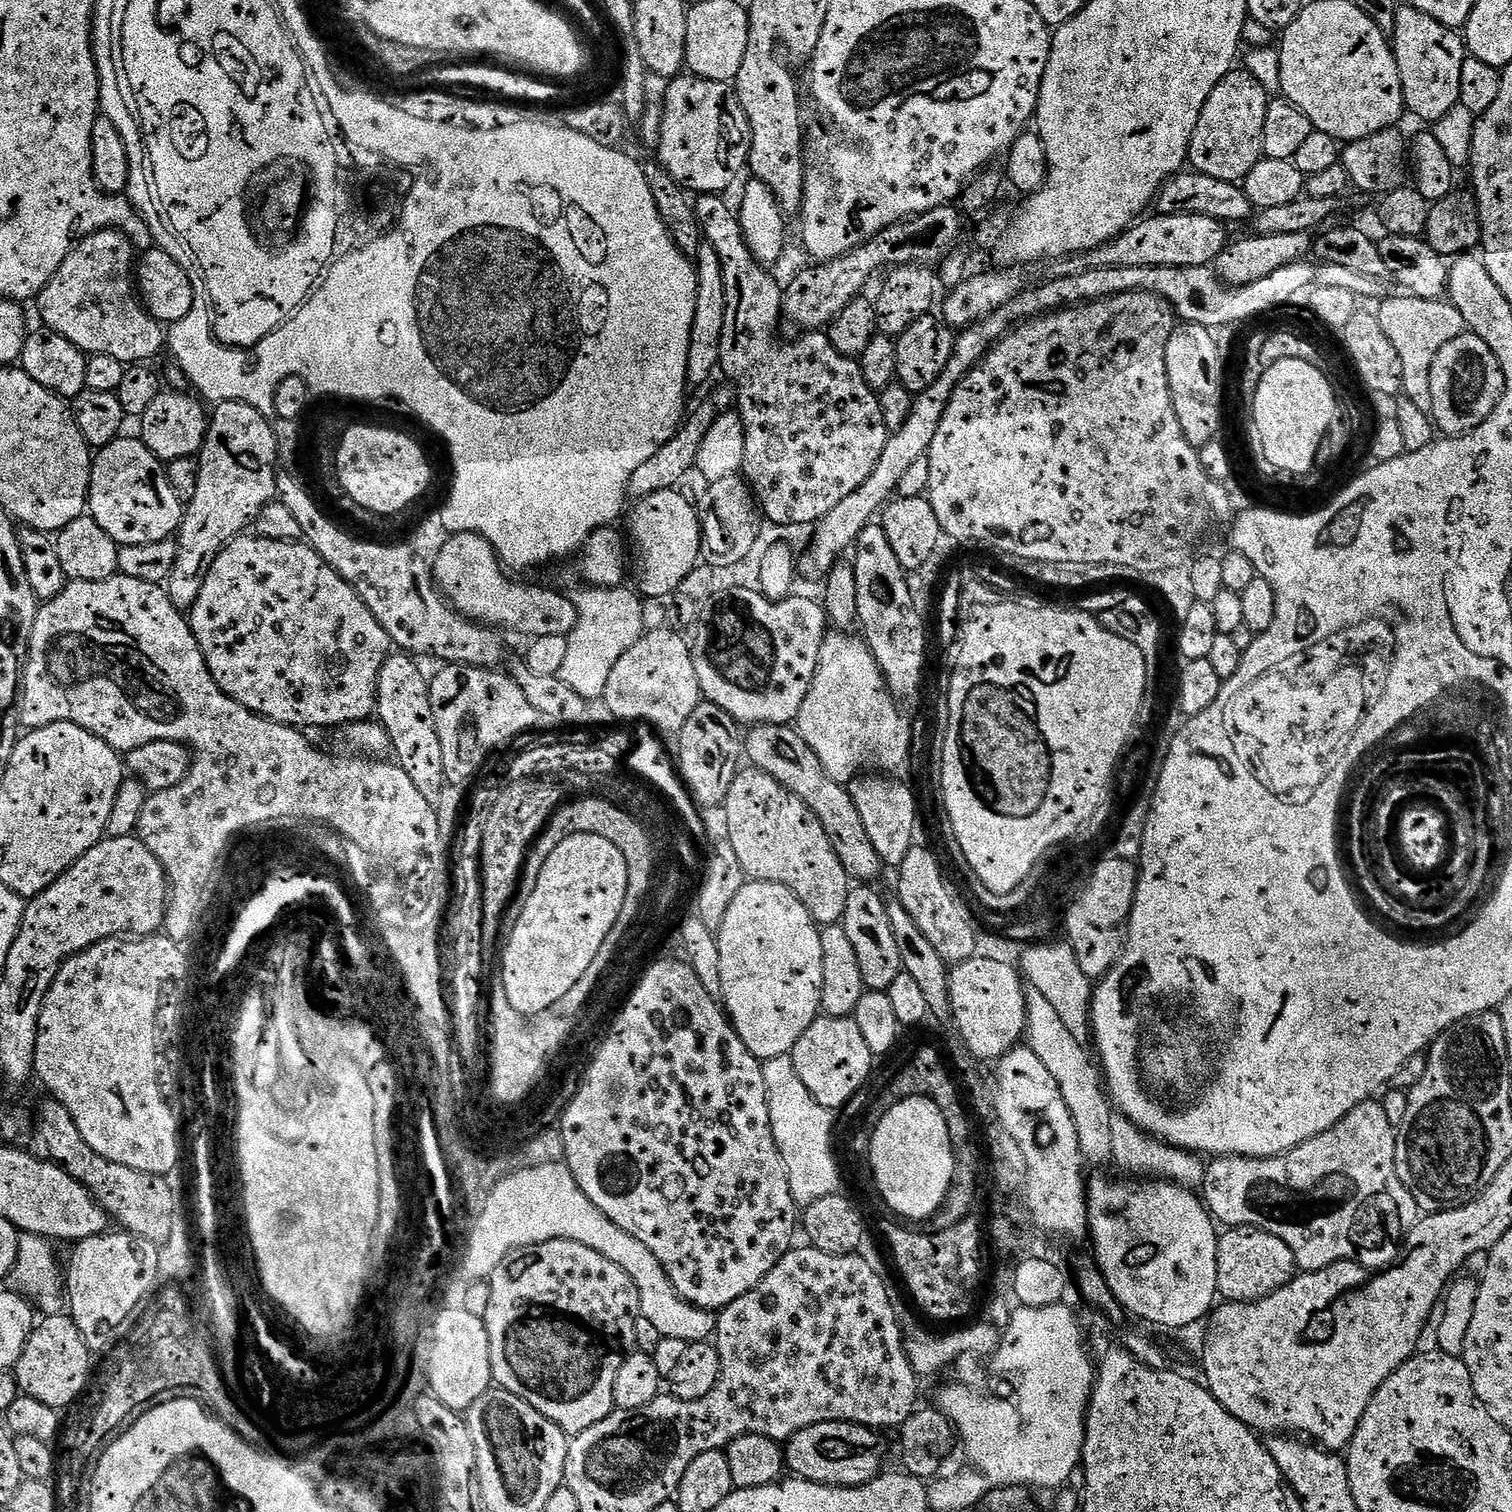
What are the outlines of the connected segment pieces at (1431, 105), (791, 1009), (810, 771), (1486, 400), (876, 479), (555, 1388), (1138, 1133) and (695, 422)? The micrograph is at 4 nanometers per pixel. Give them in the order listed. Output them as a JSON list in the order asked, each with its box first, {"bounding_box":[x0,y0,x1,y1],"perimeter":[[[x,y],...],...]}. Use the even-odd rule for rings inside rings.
[{"bounding_box":[1390,6,1466,122],"perimeter":[[[1407,6],[1397,7],[1390,33],[1392,53],[1402,78],[1404,107],[1420,120],[1435,122],[1459,105],[1459,78],[1466,57],[1465,37],[1457,29],[1434,22],[1430,14]]]},{"bounding_box":[716,879,822,1062],"perimeter":[[[749,879],[742,886],[742,890],[738,890],[734,900],[730,902],[729,909],[726,910],[725,920],[722,922],[716,936],[716,942],[718,952],[721,955],[722,1004],[726,1009],[726,1015],[732,1027],[736,1029],[736,1032],[742,1038],[746,1050],[750,1054],[754,1054],[757,1060],[761,1062],[770,1058],[789,1055],[792,1047],[798,1042],[798,1038],[802,1038],[802,1034],[815,1022],[816,1017],[821,1015],[822,1012],[820,1006],[822,1002],[822,938],[820,937],[820,928],[810,914],[810,910],[806,910],[806,906],[802,906],[802,902],[798,898],[798,894],[794,894],[794,890],[790,890],[778,882]]]},{"bounding_box":[742,724,884,882],"perimeter":[[[754,724],[743,737],[742,752],[751,767],[773,776],[814,810],[849,877],[858,882],[872,882],[884,865],[863,826],[858,807],[847,787],[826,774],[822,762],[818,762],[818,754],[806,746],[806,738],[792,724]]]},{"bounding_box":[1430,330,1503,437],"perimeter":[[[1466,330],[1458,338],[1454,338],[1454,342],[1446,342],[1446,346],[1442,346],[1442,350],[1438,350],[1438,358],[1434,358],[1434,366],[1430,370],[1430,398],[1432,399],[1430,415],[1437,429],[1445,437],[1462,436],[1464,433],[1472,432],[1478,426],[1482,426],[1482,422],[1486,422],[1486,418],[1490,418],[1494,406],[1498,406],[1500,395],[1503,392],[1502,366],[1498,366],[1498,358],[1494,358],[1490,346],[1486,346],[1486,342],[1482,342],[1482,338],[1478,338]]]},{"bounding_box":[797,352,969,581],"perimeter":[[[958,352],[958,356],[951,358],[950,362],[946,364],[945,370],[938,376],[937,381],[913,397],[910,416],[906,418],[906,422],[900,428],[895,429],[889,435],[887,444],[882,450],[882,457],[878,458],[878,465],[871,471],[870,477],[866,478],[866,482],[858,490],[849,494],[847,498],[842,498],[823,519],[817,521],[808,553],[804,556],[802,554],[797,559],[797,571],[803,579],[806,577],[819,581],[825,574],[831,572],[838,557],[841,557],[838,555],[846,549],[849,551],[855,545],[859,534],[895,495],[894,490],[907,476],[912,466],[927,455],[930,443],[933,442],[934,435],[937,434],[942,414],[945,413],[945,408],[953,396],[953,390],[968,372],[969,370],[964,366],[964,352]]]},{"bounding_box":[483,1240,640,1437],"perimeter":[[[551,1240],[506,1254],[487,1283],[490,1300],[483,1320],[489,1335],[495,1387],[510,1390],[510,1394],[530,1402],[534,1410],[550,1418],[569,1437],[590,1430],[590,1426],[610,1415],[616,1408],[614,1374],[618,1374],[622,1359],[620,1344],[636,1340],[640,1303],[638,1286],[634,1286],[630,1274],[598,1254],[598,1250],[582,1246],[582,1242]]]},{"bounding_box":[1110,1114,1206,1190],"perimeter":[[[1114,1114],[1110,1118],[1110,1146],[1112,1147],[1111,1163],[1117,1164],[1124,1171],[1121,1173],[1131,1174],[1136,1178],[1170,1180],[1181,1188],[1193,1190],[1203,1185],[1206,1164],[1197,1153],[1187,1152],[1184,1148],[1164,1143],[1157,1136],[1151,1136],[1149,1132],[1142,1130],[1122,1115]]]},{"bounding_box":[627,387,734,501],"perimeter":[[[731,387],[720,388],[713,394],[712,400],[704,400],[692,413],[688,416],[688,421],[684,424],[684,429],[677,434],[676,437],[668,438],[664,445],[658,450],[658,454],[646,458],[646,462],[636,465],[634,474],[630,474],[628,479],[627,495],[633,501],[640,501],[650,494],[656,494],[658,491],[666,491],[675,489],[680,479],[687,474],[688,471],[697,467],[696,459],[700,453],[702,442],[706,438],[706,434],[710,430],[712,423],[716,421],[716,417],[729,411],[734,404],[734,392]]]}]

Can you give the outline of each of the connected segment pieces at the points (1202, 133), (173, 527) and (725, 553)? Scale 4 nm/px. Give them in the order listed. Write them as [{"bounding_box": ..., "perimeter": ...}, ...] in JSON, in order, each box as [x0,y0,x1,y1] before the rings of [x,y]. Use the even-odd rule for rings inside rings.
[{"bounding_box":[1187,67,1269,184],"perimeter":[[[1233,67],[1217,82],[1214,90],[1210,90],[1210,98],[1206,98],[1206,106],[1202,106],[1198,126],[1194,126],[1194,134],[1190,138],[1187,163],[1210,178],[1222,178],[1231,184],[1243,182],[1246,174],[1250,174],[1250,170],[1254,170],[1264,156],[1263,127],[1269,101],[1269,92],[1264,89],[1262,82],[1258,82],[1258,78],[1254,78],[1254,74],[1248,72],[1247,67]]]},{"bounding_box":[88,438,184,547],"perimeter":[[[117,438],[114,442],[110,442],[106,447],[99,449],[95,453],[92,462],[92,472],[91,472],[91,485],[88,487],[88,512],[89,515],[99,524],[100,528],[110,535],[113,540],[119,545],[119,547],[128,547],[131,545],[135,538],[147,539],[147,538],[157,538],[160,540],[171,539],[176,532],[179,531],[181,518],[183,516],[184,504],[182,500],[179,500],[175,490],[172,488],[167,474],[164,472],[165,465],[158,459],[158,457],[150,451],[144,441],[139,438],[133,438],[133,440],[124,440],[125,438]]]},{"bounding_box":[698,475,762,568],"perimeter":[[[739,475],[713,480],[707,487],[708,493],[698,500],[702,560],[716,568],[732,568],[751,554],[760,536],[762,513],[748,481]]]}]

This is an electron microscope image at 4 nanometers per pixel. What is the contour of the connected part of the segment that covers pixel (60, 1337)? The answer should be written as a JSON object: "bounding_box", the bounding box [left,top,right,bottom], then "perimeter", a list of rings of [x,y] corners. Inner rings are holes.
{"bounding_box":[14,1315,94,1410],"perimeter":[[[71,1315],[44,1316],[40,1321],[33,1327],[22,1356],[18,1358],[14,1375],[23,1395],[38,1398],[38,1402],[46,1402],[51,1408],[65,1410],[83,1394],[94,1356]]]}

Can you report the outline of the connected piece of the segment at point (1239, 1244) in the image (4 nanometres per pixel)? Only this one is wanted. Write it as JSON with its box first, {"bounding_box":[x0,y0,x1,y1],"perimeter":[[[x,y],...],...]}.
{"bounding_box":[1216,1228,1297,1304],"perimeter":[[[1228,1228],[1216,1241],[1216,1261],[1218,1262],[1217,1293],[1225,1301],[1247,1304],[1260,1300],[1271,1292],[1277,1292],[1282,1286],[1289,1284],[1297,1275],[1296,1259],[1274,1234],[1261,1228]]]}

